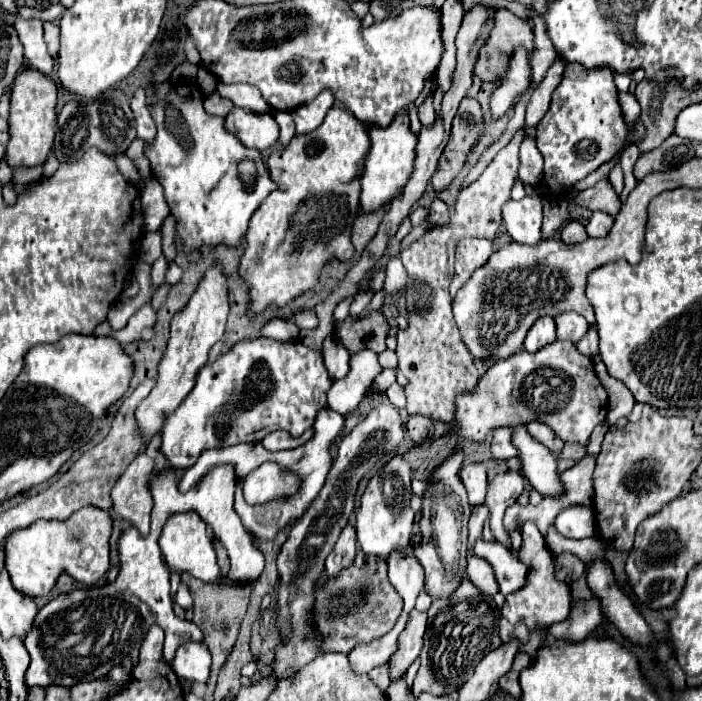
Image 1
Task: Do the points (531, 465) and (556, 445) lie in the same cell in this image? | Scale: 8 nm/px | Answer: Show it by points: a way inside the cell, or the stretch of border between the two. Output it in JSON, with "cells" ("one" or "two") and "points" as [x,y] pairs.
{"cells":"two","points":[[526,424],[527,431],[536,440],[538,440],[538,442],[541,442],[542,444],[544,444],[544,446],[547,446],[558,457]]}

